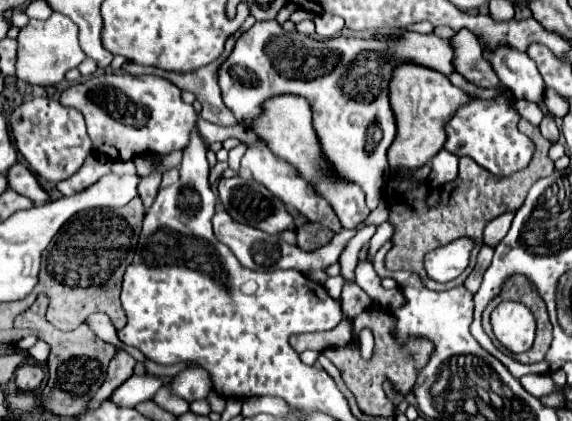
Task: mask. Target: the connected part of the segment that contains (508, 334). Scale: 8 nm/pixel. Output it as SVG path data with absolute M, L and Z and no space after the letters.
M500 302L492 312L492 332L506 350L526 352L534 342L534 314L520 302Z

